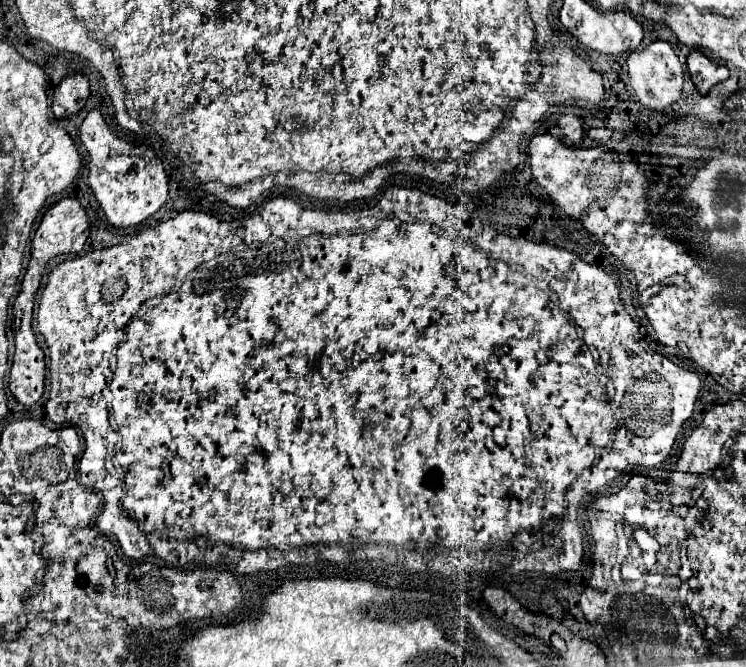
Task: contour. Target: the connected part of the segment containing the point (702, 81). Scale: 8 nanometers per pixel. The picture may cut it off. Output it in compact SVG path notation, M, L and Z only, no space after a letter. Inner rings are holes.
M692 51L688 55L688 71L692 75L692 83L698 87L702 95L706 95L714 85L728 79L728 67L716 65L708 57L704 57L700 51Z

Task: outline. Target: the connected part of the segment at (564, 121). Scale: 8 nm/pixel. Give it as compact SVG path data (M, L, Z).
M562 116L558 122L558 128L564 137L571 142L578 142L583 136L582 122L575 116Z

